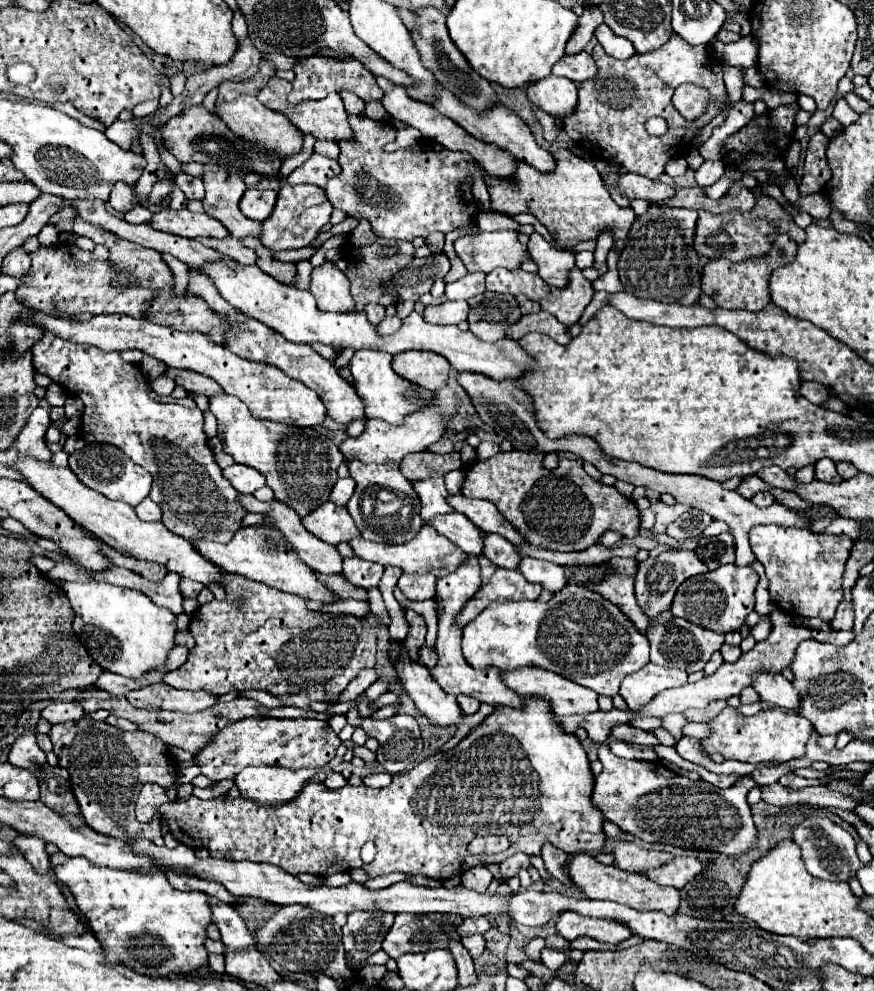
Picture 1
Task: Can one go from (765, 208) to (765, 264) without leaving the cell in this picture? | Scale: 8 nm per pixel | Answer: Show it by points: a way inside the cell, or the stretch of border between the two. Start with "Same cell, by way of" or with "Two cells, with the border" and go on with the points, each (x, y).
Two cells, with the border (710, 259), (726, 258), (733, 262), (740, 262), (750, 257), (763, 255), (769, 251), (773, 240), (782, 233), (788, 234), (798, 244)

